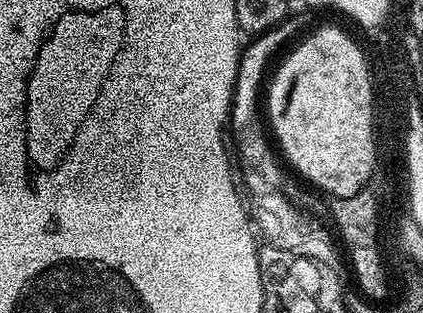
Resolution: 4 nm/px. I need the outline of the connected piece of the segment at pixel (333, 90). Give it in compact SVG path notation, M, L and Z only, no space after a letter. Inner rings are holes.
M319 29L309 34L273 73L265 89L265 117L286 164L308 186L320 194L328 193L331 199L360 193L372 180L371 145L365 140L371 132L365 97L365 82L371 72L364 51L339 29ZM323 137L343 138L323 141ZM347 137L359 137L359 141Z

